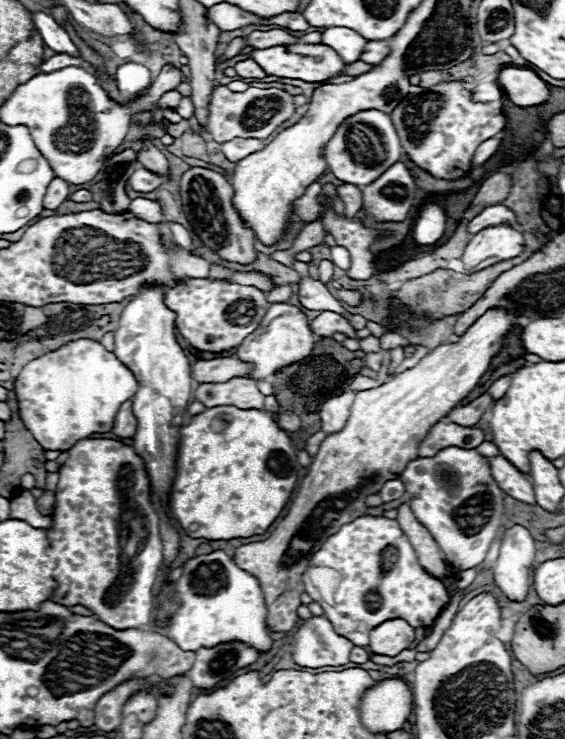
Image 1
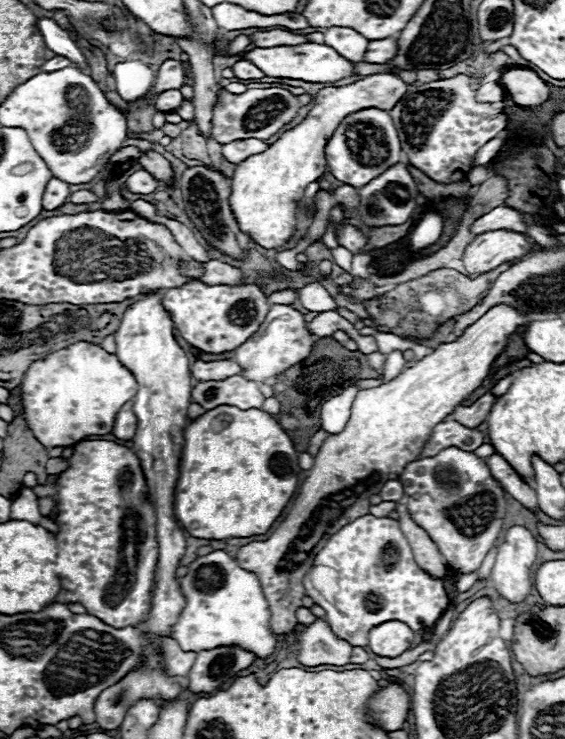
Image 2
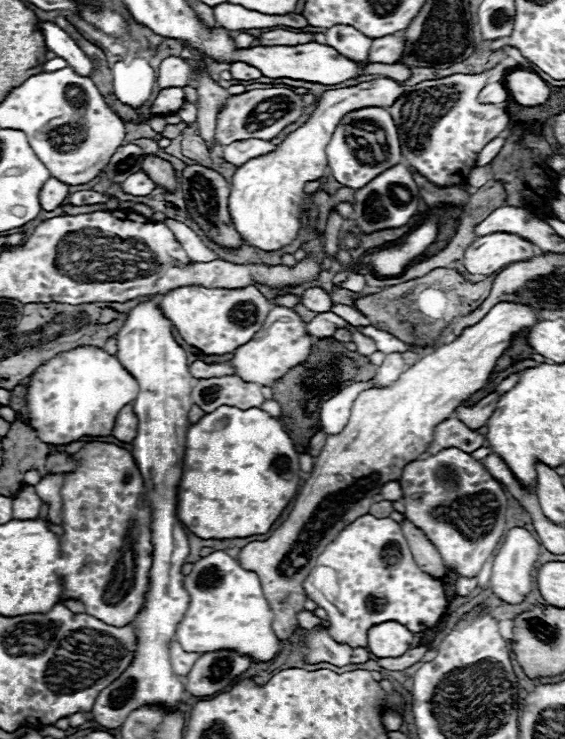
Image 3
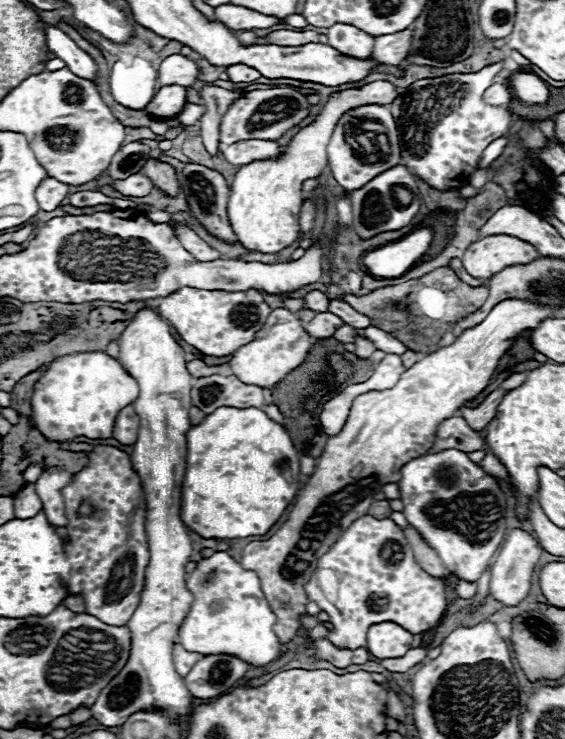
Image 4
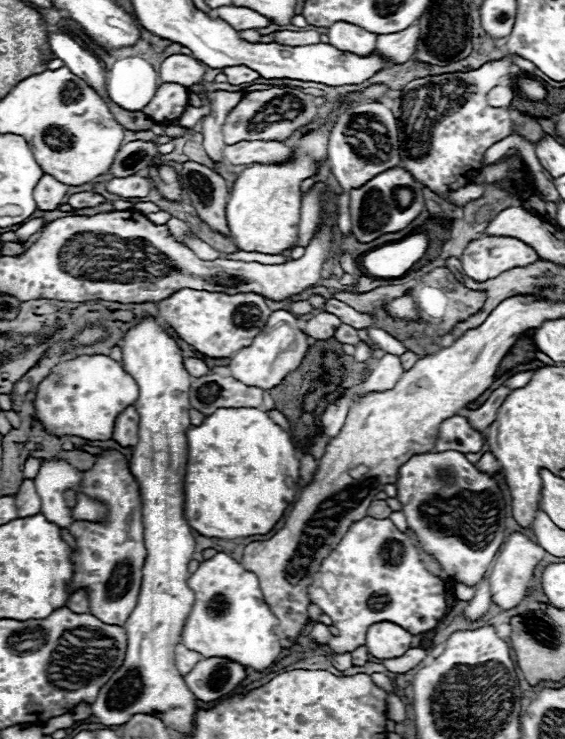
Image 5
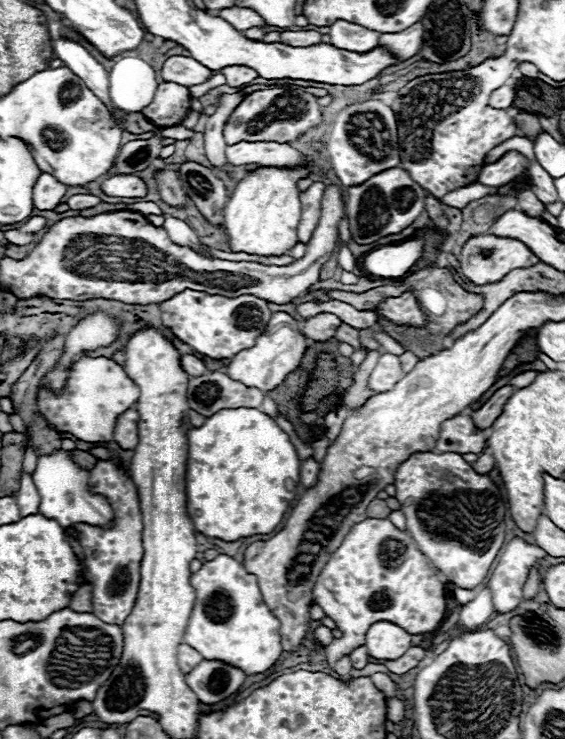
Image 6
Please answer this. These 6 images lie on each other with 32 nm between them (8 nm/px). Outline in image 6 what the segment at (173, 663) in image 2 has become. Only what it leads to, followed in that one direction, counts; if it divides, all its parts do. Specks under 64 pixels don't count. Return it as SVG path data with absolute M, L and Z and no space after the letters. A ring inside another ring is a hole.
M188 644L178 646L178 664L184 674L190 674L202 660L204 658L198 652L194 652L194 648L190 648Z

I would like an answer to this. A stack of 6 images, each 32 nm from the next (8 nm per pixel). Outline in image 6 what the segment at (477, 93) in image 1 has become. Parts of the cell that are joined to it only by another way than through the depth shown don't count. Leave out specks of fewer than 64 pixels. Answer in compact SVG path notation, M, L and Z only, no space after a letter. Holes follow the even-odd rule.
M500 86L498 90L494 90L494 92L490 94L490 104L492 104L494 108L506 110L506 108L512 106L514 98L516 98L516 88L514 88L514 86Z

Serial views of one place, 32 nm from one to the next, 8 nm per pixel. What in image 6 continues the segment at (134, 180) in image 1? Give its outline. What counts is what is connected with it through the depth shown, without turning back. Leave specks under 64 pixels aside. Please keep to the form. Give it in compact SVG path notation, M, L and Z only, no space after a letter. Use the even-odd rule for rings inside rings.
M112 176L100 182L100 190L106 196L116 198L140 198L146 196L146 184L138 176Z

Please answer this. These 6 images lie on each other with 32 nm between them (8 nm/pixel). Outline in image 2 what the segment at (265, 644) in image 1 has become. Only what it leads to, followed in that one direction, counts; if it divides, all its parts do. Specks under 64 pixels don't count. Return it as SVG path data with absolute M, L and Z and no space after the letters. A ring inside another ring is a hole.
M216 550L208 556L200 556L190 564L190 570L186 576L180 578L180 586L186 594L186 608L180 614L172 638L180 644L186 652L200 652L206 648L218 648L218 646L240 646L246 648L246 652L254 652L256 658L268 658L276 650L276 638L270 630L270 608L262 594L258 576L240 568L238 562L228 556L224 550Z

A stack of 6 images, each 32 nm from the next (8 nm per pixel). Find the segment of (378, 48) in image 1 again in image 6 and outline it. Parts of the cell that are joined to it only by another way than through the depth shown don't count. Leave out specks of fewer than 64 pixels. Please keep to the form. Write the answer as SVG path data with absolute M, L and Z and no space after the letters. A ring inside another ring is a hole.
M416 22L414 26L410 26L404 32L382 34L380 44L386 44L398 58L408 60L422 48L422 40L424 40L424 26L422 22Z

